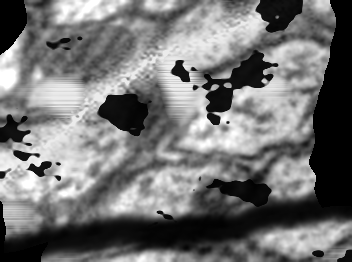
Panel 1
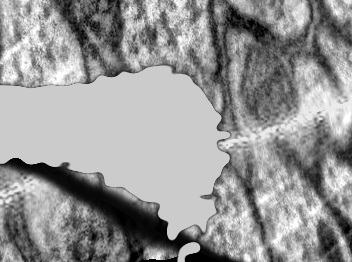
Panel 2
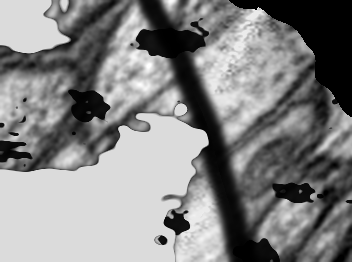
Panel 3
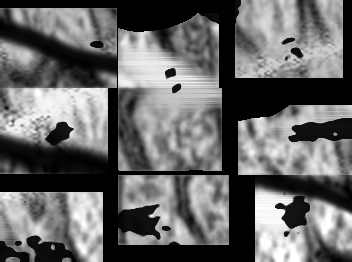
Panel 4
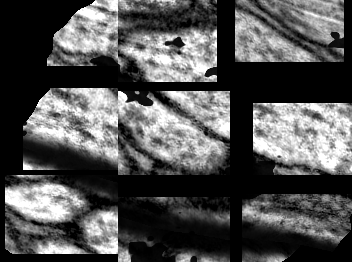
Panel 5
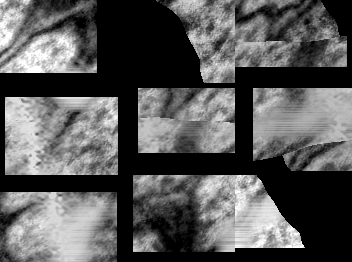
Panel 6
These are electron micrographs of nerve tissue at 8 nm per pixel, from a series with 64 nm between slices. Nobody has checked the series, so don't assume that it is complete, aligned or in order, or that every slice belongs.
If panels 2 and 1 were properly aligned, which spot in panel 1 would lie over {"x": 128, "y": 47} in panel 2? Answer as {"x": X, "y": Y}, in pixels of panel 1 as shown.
{"x": 65, "y": 196}

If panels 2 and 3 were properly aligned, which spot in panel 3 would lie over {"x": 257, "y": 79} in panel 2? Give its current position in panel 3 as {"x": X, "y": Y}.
{"x": 272, "y": 158}

